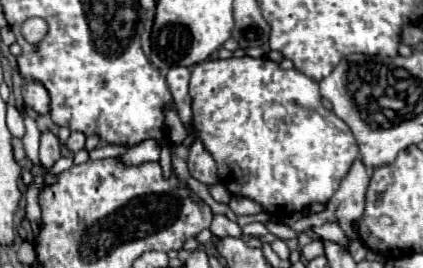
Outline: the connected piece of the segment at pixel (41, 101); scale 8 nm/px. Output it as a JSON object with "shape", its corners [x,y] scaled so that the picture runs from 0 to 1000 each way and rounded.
{"shape":[[[59,306],[50,328],[54,373],[64,396],[73,396],[87,425],[111,425],[116,418],[116,343],[106,336],[102,313],[92,306]]]}

